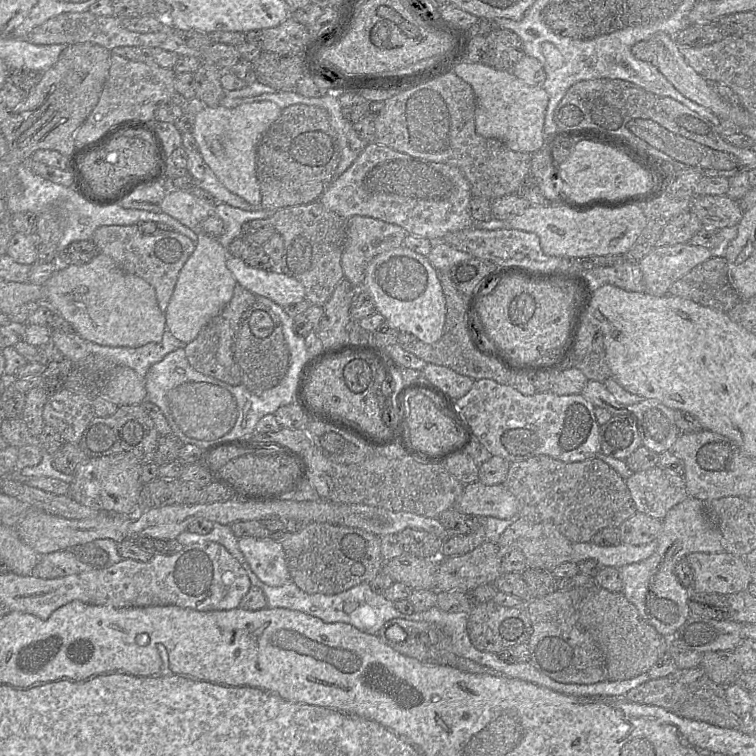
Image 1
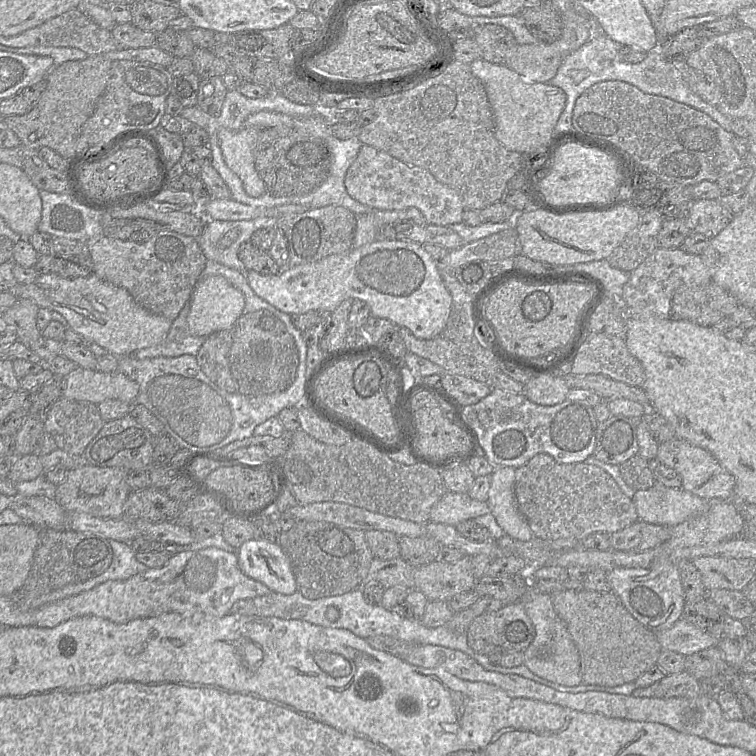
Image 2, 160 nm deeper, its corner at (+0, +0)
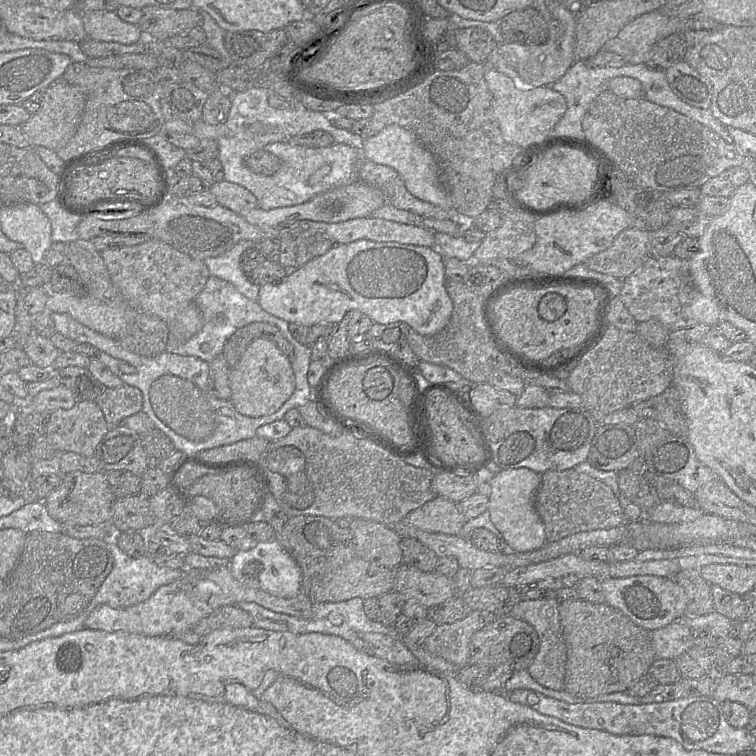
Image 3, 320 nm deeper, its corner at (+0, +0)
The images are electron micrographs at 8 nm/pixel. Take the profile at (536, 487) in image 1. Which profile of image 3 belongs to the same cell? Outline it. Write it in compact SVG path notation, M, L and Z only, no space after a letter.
M574 468L543 472L541 474L541 484L535 495L534 506L543 520L547 542L554 542L583 531L613 528L628 522L634 522L627 520L617 495L609 486L587 474L577 472Z

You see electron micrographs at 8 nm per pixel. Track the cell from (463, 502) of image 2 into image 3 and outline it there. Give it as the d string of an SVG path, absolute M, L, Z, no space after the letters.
M436 496L401 521L426 532L460 535L467 520L458 510L457 503Z

